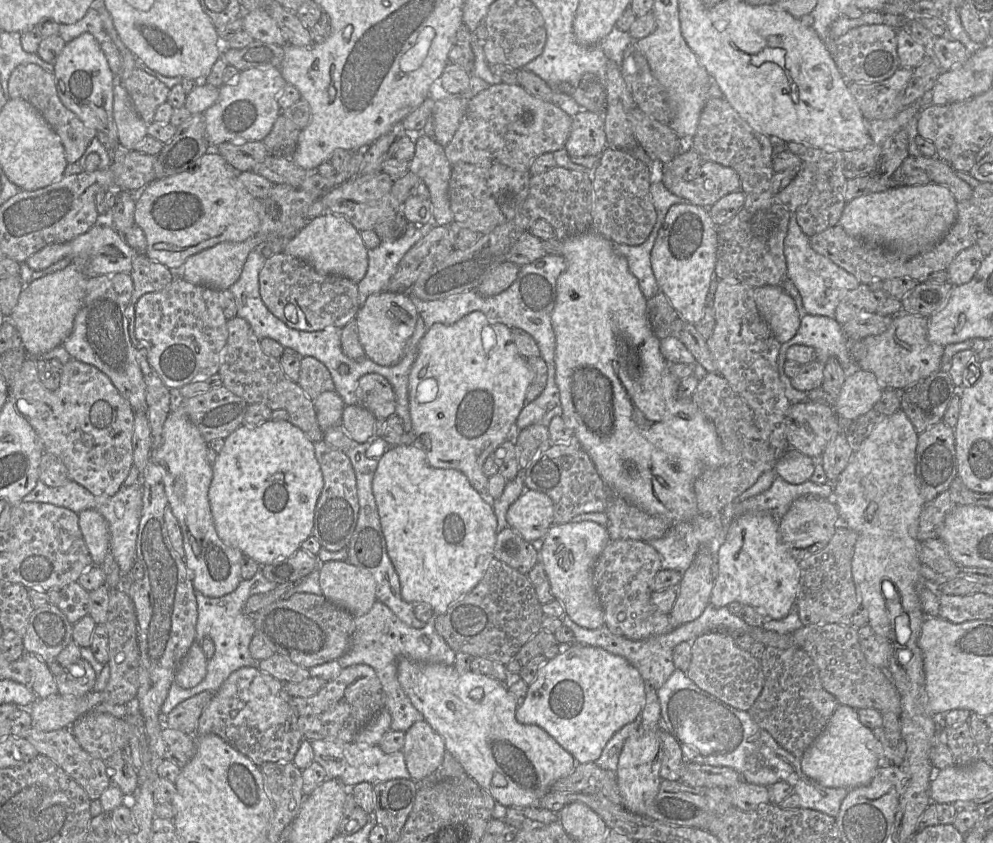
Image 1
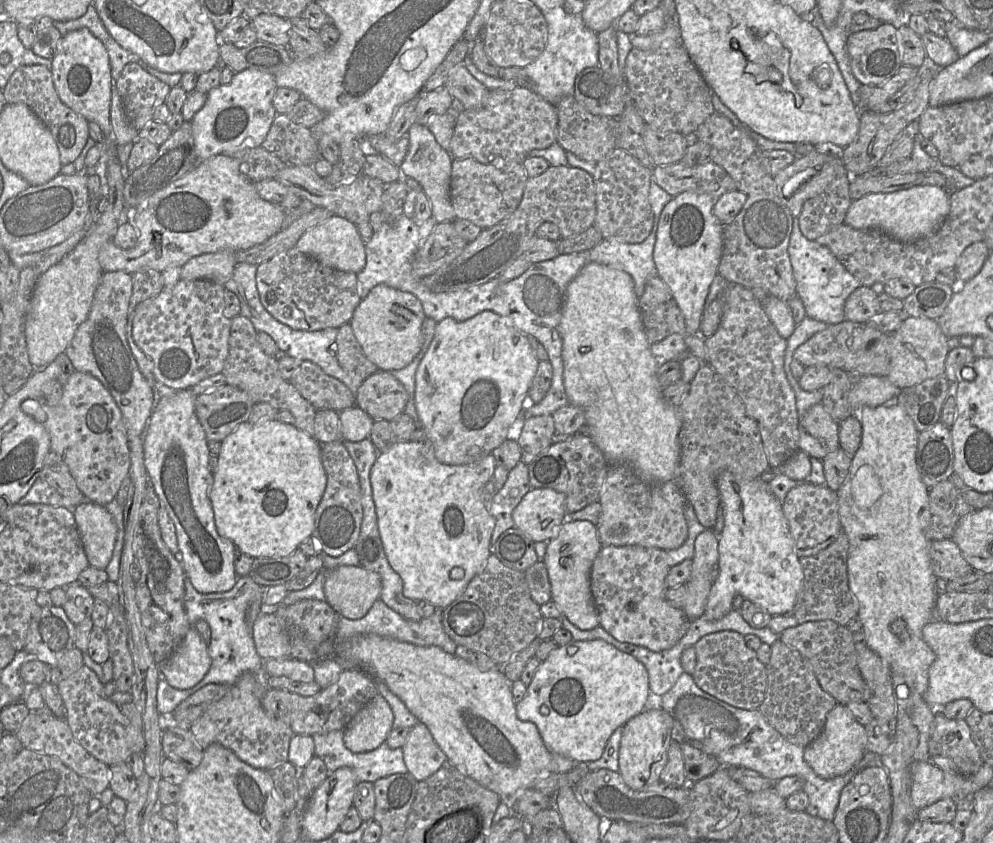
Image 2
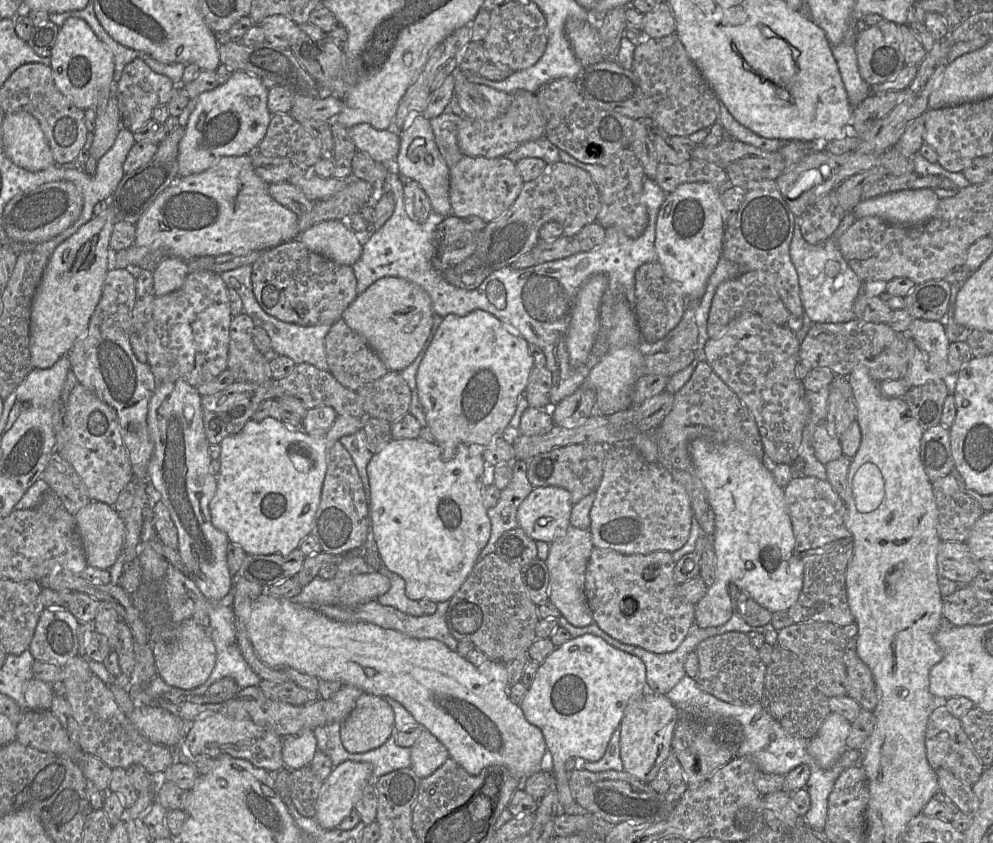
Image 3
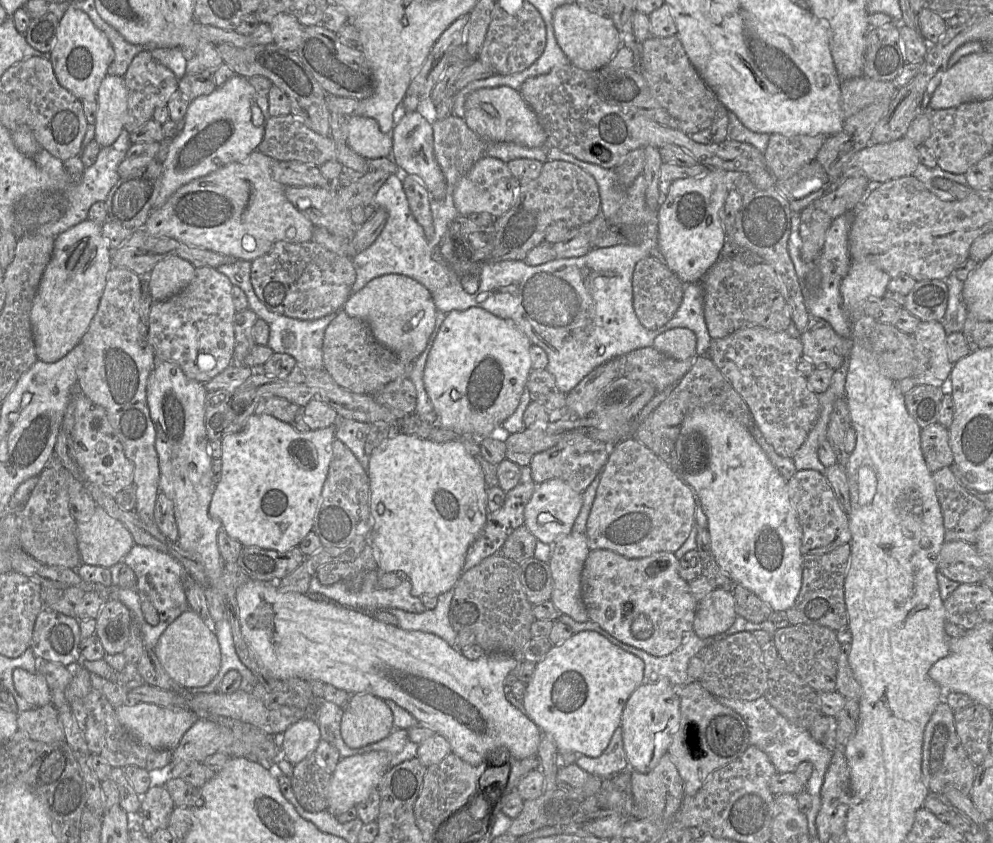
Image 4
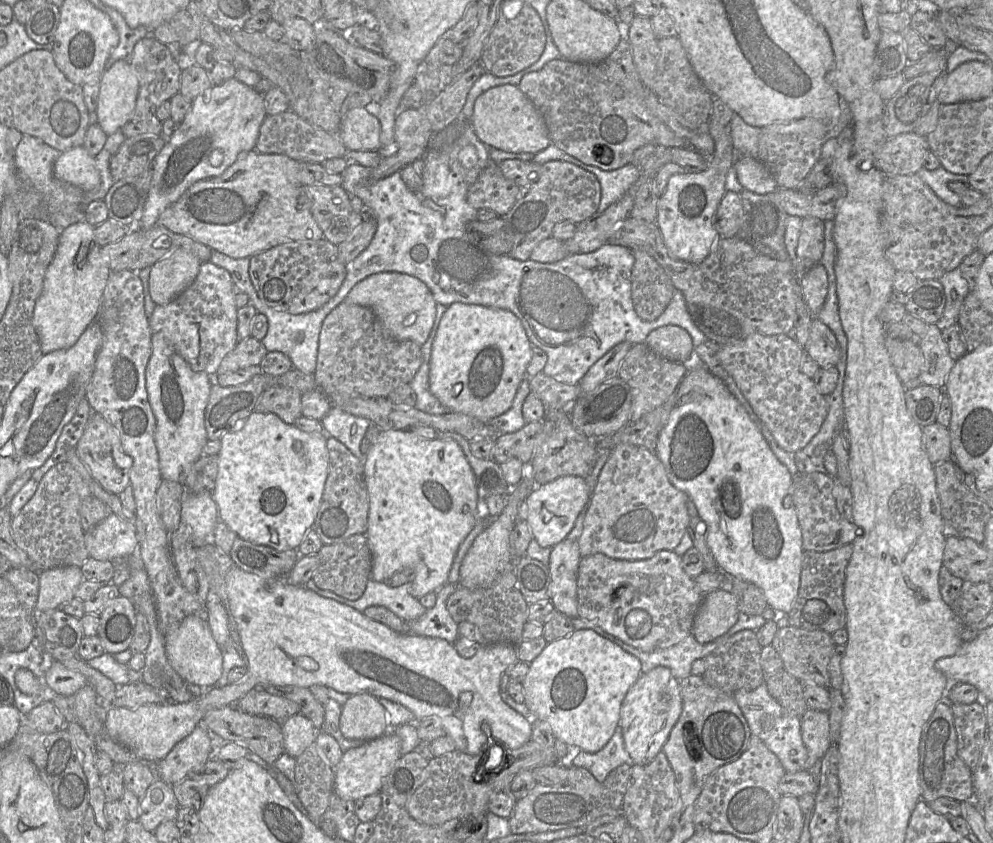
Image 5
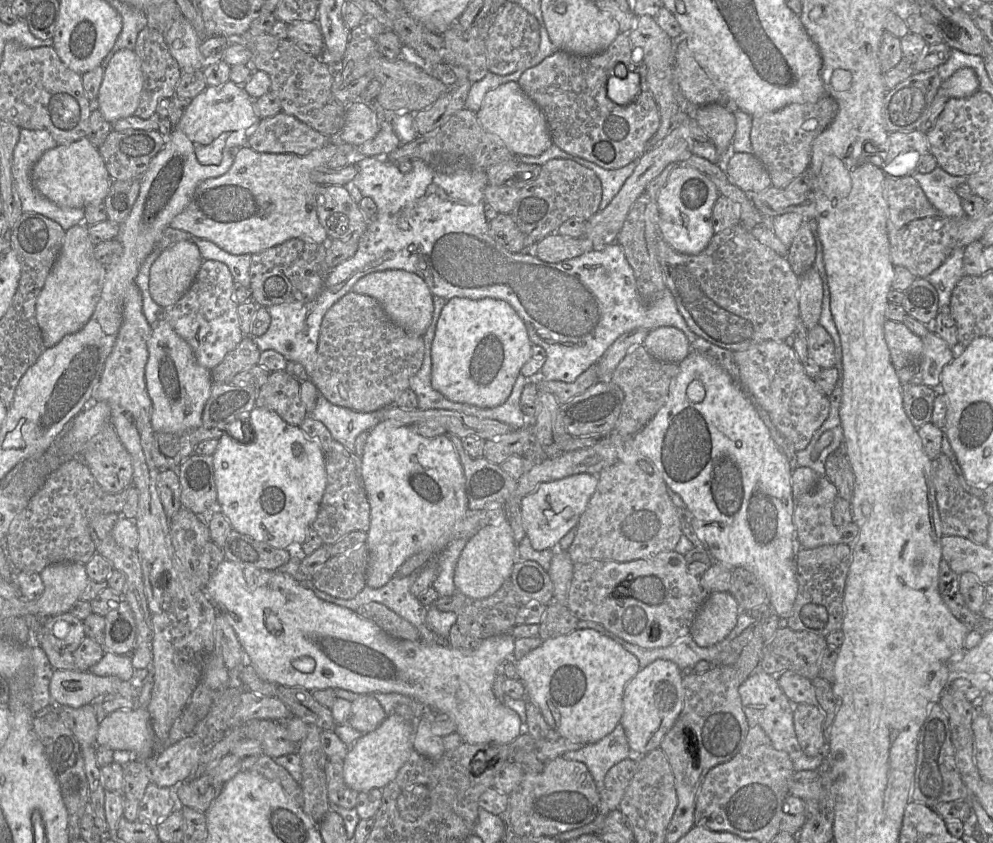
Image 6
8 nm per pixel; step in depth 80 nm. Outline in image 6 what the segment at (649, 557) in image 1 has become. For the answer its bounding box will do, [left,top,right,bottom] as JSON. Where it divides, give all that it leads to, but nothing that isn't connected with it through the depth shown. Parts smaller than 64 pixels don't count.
[567,550,708,649]

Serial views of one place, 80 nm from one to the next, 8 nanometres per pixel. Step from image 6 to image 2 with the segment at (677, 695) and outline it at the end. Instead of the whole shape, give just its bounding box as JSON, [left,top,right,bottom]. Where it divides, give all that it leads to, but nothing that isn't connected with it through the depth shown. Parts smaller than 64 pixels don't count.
[619,708,674,790]

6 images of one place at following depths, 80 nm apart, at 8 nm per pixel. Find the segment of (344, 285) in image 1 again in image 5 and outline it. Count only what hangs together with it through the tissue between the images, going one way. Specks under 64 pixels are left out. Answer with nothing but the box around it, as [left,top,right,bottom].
[249,240,346,315]

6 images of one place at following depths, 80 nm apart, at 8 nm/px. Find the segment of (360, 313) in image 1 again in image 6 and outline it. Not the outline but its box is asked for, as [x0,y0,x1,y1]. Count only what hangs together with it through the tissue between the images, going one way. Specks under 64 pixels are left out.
[351,269,433,336]

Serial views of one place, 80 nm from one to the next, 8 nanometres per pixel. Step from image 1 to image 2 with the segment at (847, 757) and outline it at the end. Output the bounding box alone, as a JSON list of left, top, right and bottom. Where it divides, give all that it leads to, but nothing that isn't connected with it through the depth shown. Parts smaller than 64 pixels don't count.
[804,703,865,779]

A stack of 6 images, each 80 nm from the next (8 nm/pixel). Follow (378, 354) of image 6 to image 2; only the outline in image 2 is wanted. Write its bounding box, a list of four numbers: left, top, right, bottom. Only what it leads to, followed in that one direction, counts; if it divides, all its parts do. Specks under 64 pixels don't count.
[335,323,379,379]

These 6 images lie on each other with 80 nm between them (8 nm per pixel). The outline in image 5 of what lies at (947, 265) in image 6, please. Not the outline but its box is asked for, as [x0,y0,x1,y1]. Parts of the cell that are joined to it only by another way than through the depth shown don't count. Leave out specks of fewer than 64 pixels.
[937,268,970,325]

